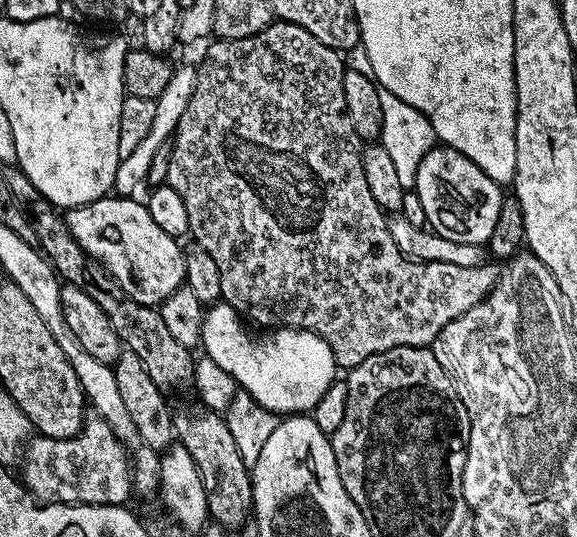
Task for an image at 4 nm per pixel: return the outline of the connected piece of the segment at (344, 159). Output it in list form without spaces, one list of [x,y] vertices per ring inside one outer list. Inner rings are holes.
[[[282,20],[272,21],[271,25],[253,36],[245,36],[241,40],[225,38],[212,41],[211,44],[203,63],[198,63],[196,87],[173,135],[166,185],[171,186],[185,204],[193,242],[205,248],[217,264],[217,272],[221,276],[222,301],[228,302],[248,323],[259,321],[261,325],[270,328],[308,330],[321,336],[321,340],[325,340],[333,352],[336,367],[343,369],[344,366],[344,371],[350,372],[357,364],[361,364],[361,360],[369,360],[369,356],[377,356],[393,348],[430,347],[441,328],[449,324],[449,320],[457,320],[457,316],[469,312],[469,308],[481,304],[481,300],[489,296],[501,273],[498,265],[461,268],[461,264],[416,262],[414,258],[404,256],[397,244],[393,244],[393,236],[387,227],[388,215],[379,207],[377,200],[373,200],[369,183],[365,181],[363,146],[361,139],[353,132],[353,124],[345,108],[345,62],[340,51],[321,44],[321,40],[305,32],[305,28]]]

